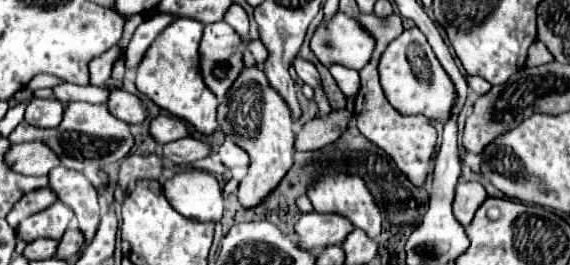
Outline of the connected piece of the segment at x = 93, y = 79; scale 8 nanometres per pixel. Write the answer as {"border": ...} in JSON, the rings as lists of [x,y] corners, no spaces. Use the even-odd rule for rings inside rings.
{"border":[[[116,45],[110,51],[106,51],[102,57],[98,57],[90,63],[90,85],[102,87],[110,79],[110,69],[112,69],[114,61],[118,59],[118,55],[120,55],[120,49]]]}

